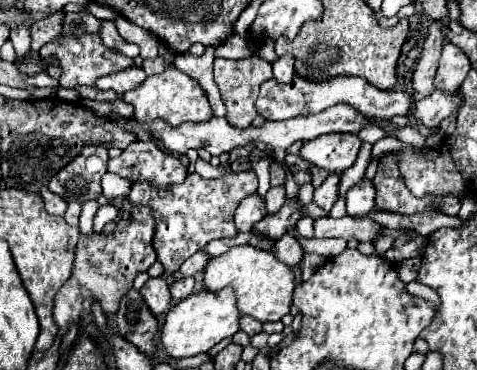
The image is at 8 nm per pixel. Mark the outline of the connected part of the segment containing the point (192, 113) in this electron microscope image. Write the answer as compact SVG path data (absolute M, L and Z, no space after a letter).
M168 66L162 74L148 76L138 88L124 92L122 98L124 98L124 102L134 106L134 118L138 118L138 120L162 118L168 124L178 126L182 122L206 122L214 116L208 96L202 90L202 86L198 84L198 80L180 72L176 66Z

